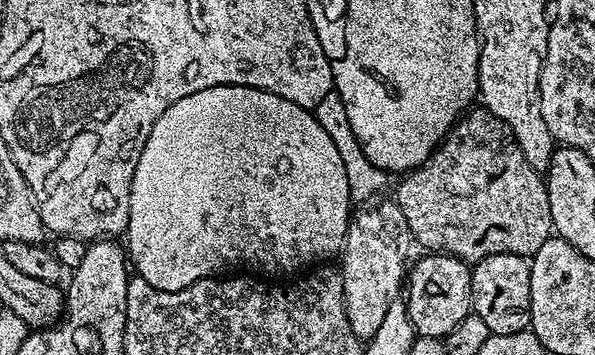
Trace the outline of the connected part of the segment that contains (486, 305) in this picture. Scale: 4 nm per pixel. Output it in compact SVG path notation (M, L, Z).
M490 255L471 267L472 313L482 316L492 334L513 334L529 329L530 262L522 255Z

